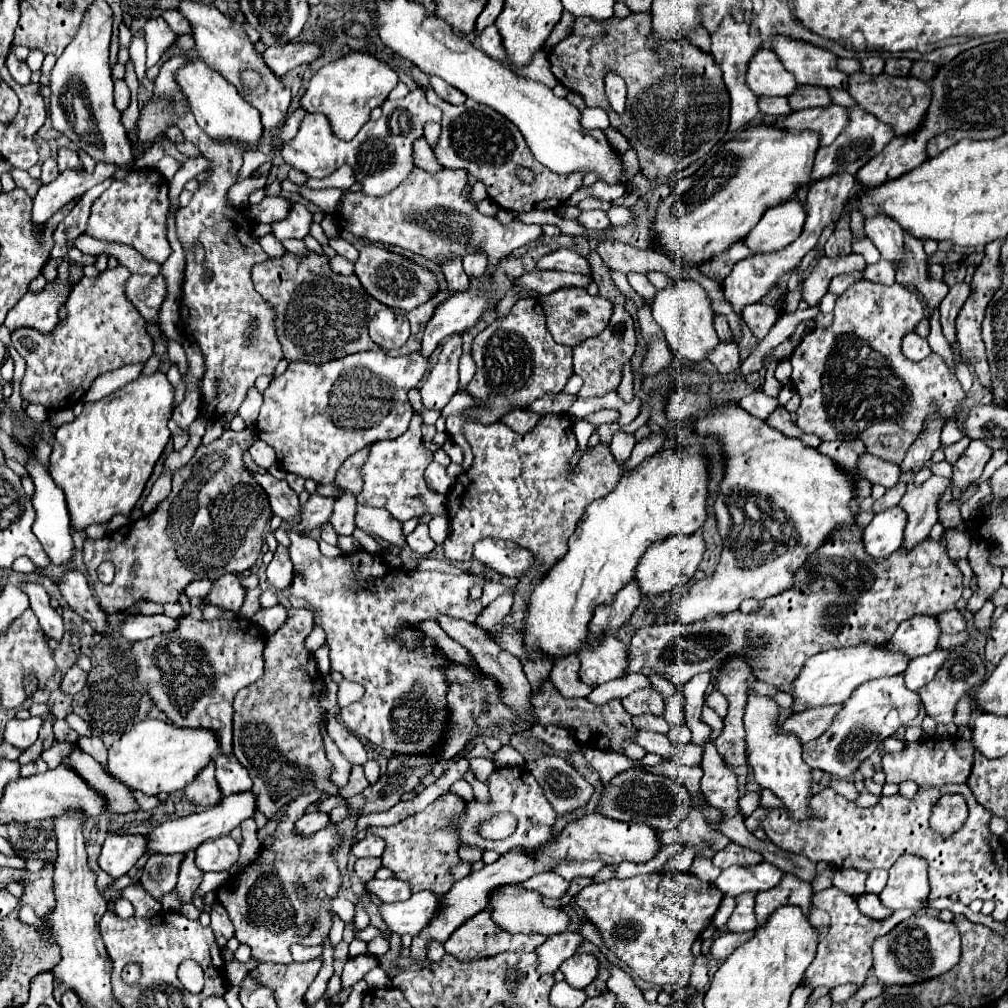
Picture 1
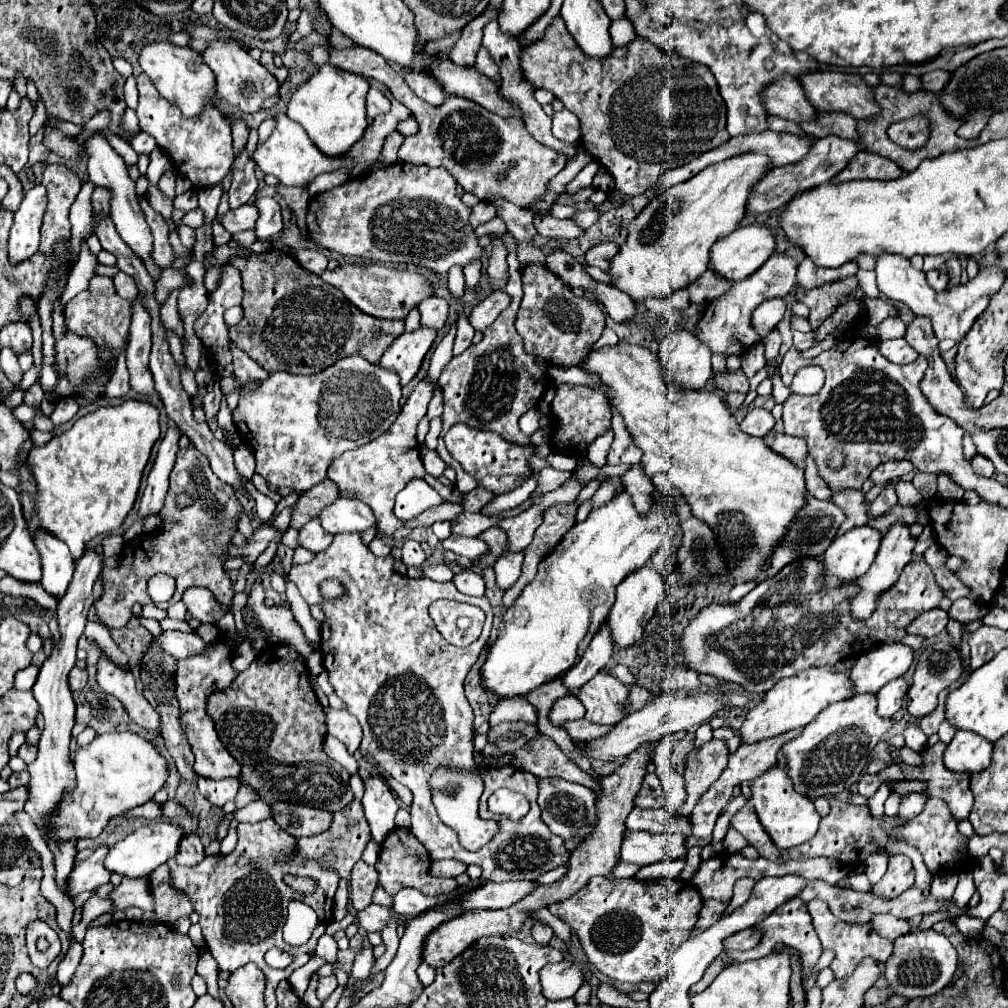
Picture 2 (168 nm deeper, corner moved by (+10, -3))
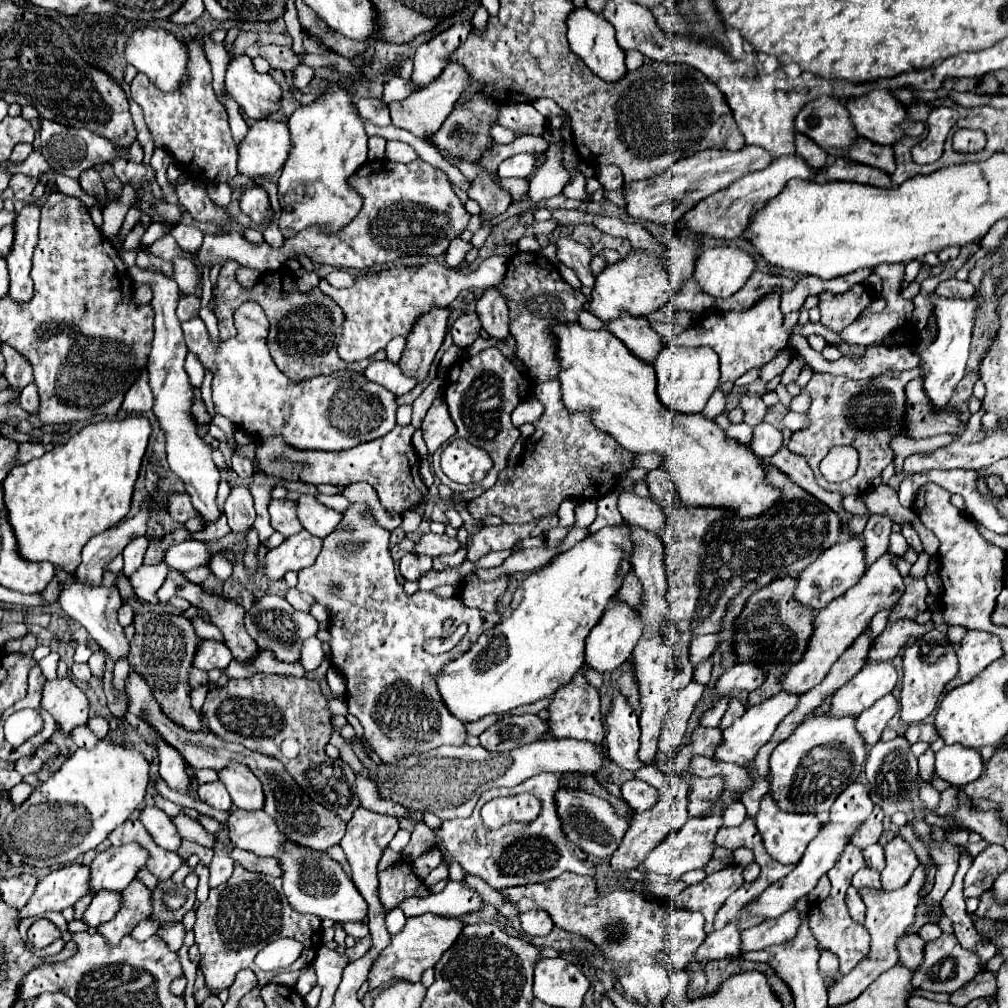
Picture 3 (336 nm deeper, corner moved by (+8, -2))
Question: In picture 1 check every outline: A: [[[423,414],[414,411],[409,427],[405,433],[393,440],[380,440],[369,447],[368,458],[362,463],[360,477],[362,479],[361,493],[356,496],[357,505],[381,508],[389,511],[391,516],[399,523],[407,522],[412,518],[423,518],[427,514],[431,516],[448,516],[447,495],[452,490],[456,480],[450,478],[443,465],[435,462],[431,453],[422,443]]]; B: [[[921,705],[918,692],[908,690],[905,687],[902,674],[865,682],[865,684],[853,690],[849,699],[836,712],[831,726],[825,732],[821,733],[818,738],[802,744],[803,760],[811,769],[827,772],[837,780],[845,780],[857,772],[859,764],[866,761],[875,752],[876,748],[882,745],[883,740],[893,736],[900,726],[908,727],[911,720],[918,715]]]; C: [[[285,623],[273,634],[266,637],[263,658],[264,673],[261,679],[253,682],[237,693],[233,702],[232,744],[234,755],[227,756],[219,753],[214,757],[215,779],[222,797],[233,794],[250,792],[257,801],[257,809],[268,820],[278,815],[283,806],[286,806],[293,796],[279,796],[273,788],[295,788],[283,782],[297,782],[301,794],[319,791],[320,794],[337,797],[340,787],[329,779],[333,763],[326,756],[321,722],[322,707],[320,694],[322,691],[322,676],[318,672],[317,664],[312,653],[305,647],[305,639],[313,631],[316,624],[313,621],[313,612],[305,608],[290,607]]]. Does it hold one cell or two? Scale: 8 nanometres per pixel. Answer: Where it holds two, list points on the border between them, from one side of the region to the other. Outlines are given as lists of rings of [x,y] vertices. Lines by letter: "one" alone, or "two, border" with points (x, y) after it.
A: two, border (434, 461), (423, 472), (424, 483), (431, 491), (445, 495)
B: one
C: two, border (234, 754), (238, 763), (248, 773), (251, 781), (250, 791)

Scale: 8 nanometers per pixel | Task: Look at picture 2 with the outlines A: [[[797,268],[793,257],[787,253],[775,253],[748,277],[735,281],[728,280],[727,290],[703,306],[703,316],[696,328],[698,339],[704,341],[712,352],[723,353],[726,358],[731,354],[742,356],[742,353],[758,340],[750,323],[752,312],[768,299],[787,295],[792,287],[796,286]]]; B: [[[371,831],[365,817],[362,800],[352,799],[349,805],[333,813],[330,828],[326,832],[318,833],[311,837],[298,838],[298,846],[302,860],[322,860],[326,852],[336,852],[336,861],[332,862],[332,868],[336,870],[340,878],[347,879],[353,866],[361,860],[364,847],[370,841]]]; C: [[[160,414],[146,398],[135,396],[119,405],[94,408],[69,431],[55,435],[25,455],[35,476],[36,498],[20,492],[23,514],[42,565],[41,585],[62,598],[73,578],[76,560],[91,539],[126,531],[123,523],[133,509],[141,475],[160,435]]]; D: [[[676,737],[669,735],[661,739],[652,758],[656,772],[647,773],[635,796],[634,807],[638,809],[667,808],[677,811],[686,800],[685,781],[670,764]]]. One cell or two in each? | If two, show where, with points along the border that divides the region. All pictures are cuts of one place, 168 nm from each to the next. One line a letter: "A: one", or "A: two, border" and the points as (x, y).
A: one
B: one
C: two, border (30, 532), (39, 527), (53, 534), (67, 546), (70, 555), (75, 560)
D: two, border (656, 771), (660, 781), (659, 784), (662, 787), (661, 793), (664, 807)

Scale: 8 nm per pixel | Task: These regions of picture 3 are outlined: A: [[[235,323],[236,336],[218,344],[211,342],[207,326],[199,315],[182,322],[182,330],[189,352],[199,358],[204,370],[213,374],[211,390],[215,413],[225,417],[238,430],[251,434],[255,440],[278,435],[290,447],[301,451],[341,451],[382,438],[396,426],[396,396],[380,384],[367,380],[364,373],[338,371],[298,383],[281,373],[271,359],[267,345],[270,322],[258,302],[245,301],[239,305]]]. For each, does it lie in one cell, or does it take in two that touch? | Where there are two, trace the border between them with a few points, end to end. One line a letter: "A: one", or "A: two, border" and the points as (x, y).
A: one

